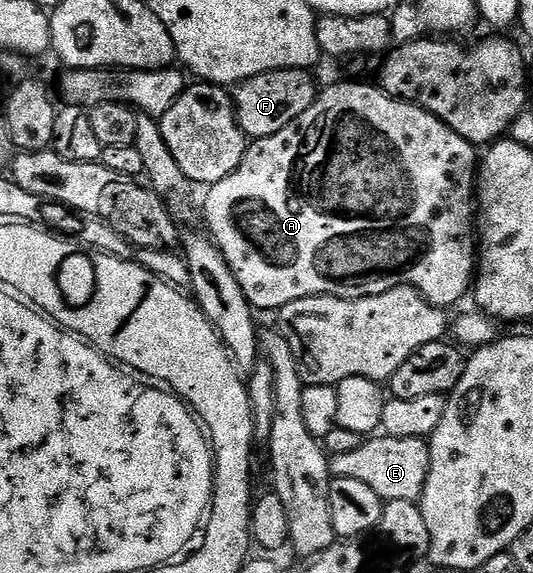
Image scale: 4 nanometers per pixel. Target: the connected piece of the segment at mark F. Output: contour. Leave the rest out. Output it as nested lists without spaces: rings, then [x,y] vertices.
[[[275,69],[254,75],[235,86],[236,122],[245,138],[261,141],[263,137],[278,135],[278,131],[293,125],[316,102],[318,85],[312,82],[312,75],[306,69]]]

